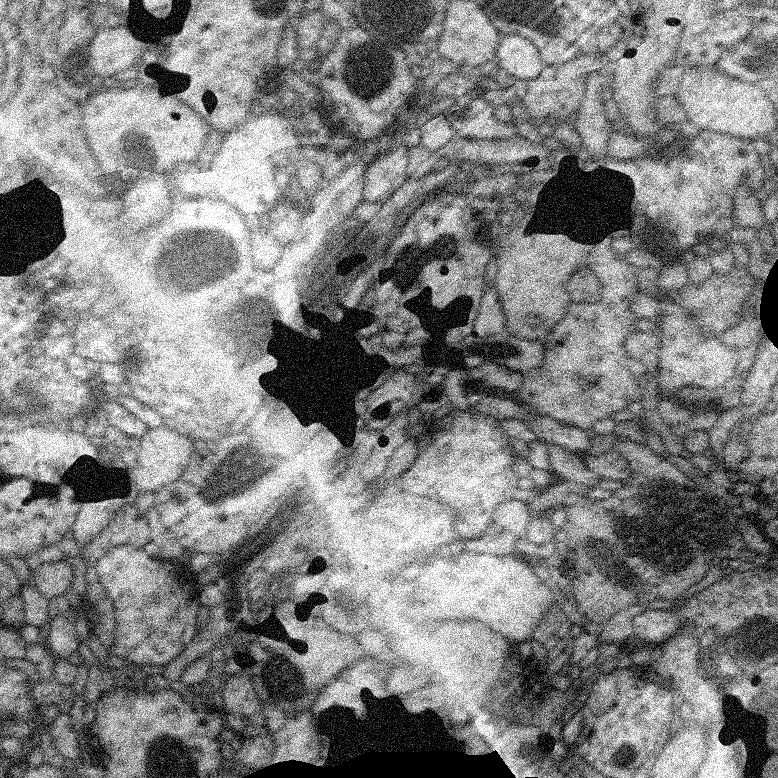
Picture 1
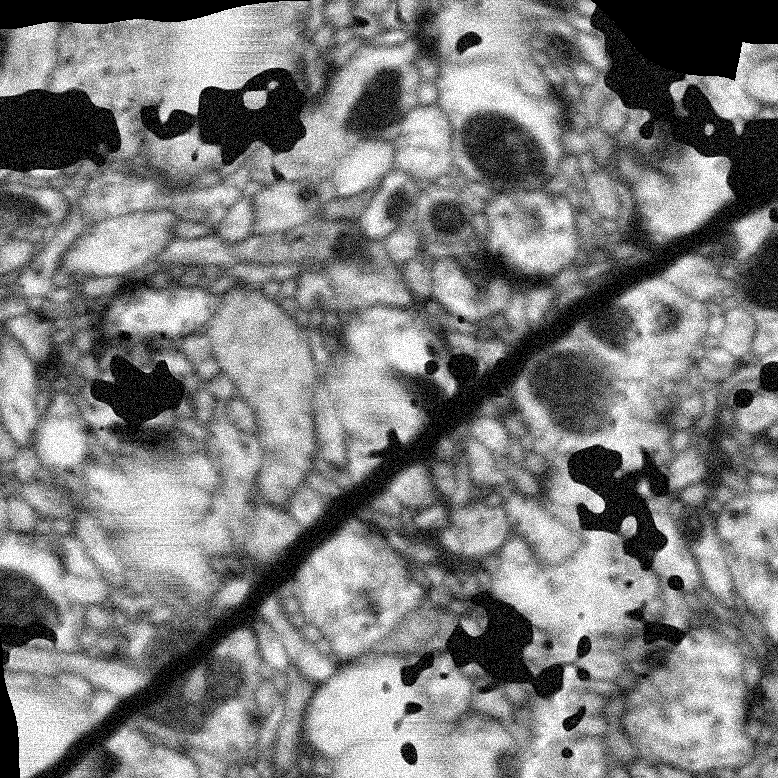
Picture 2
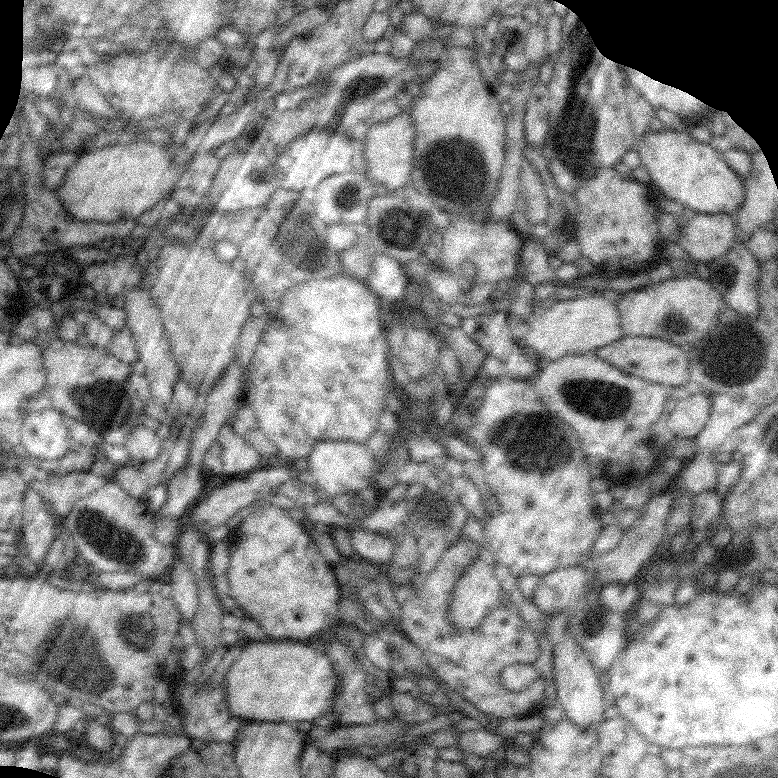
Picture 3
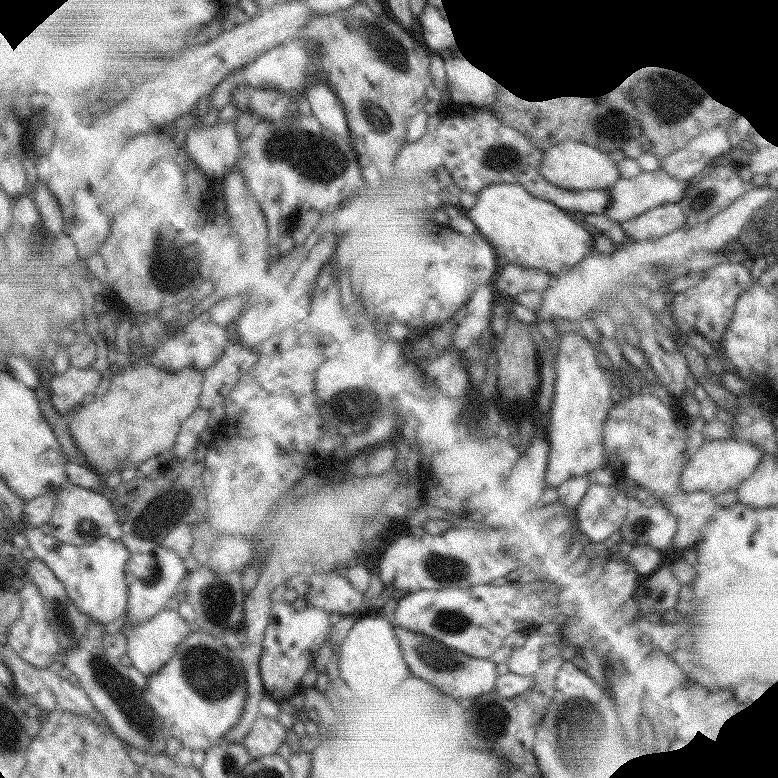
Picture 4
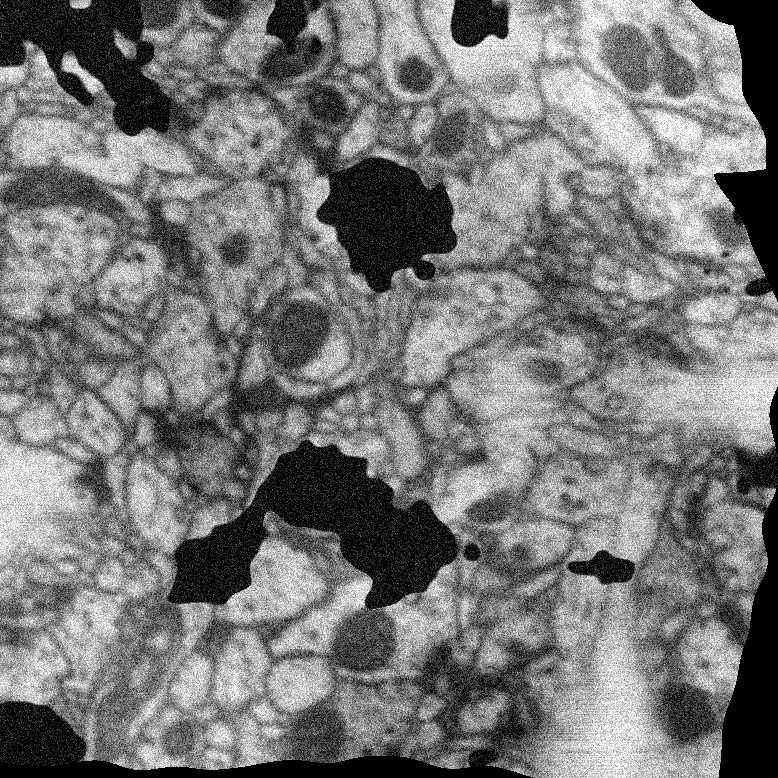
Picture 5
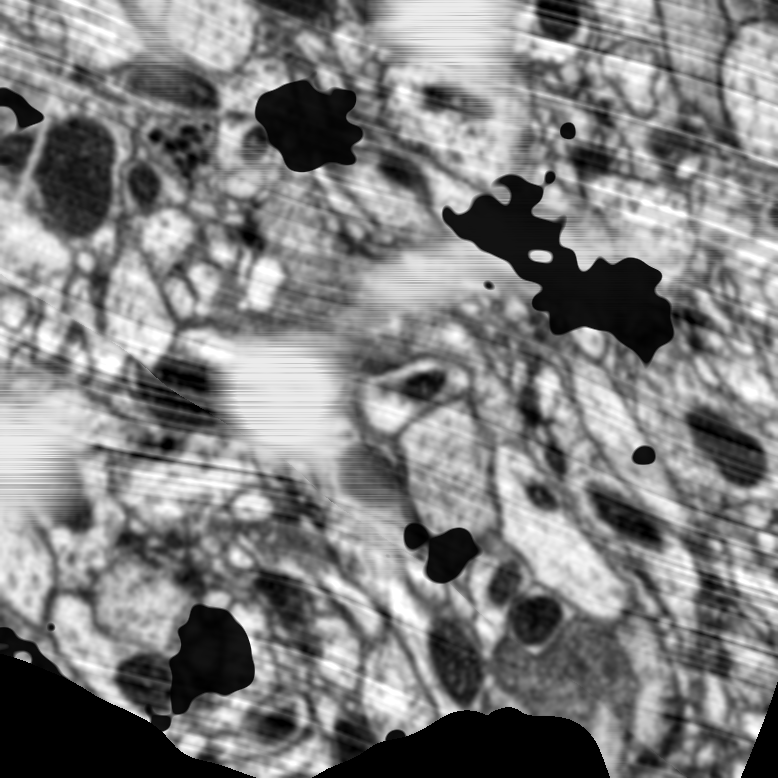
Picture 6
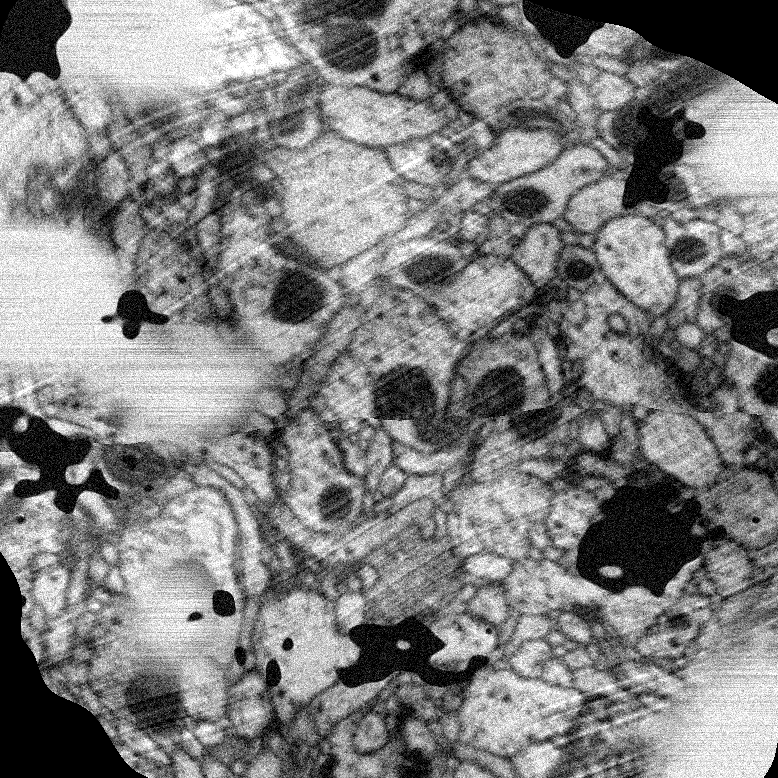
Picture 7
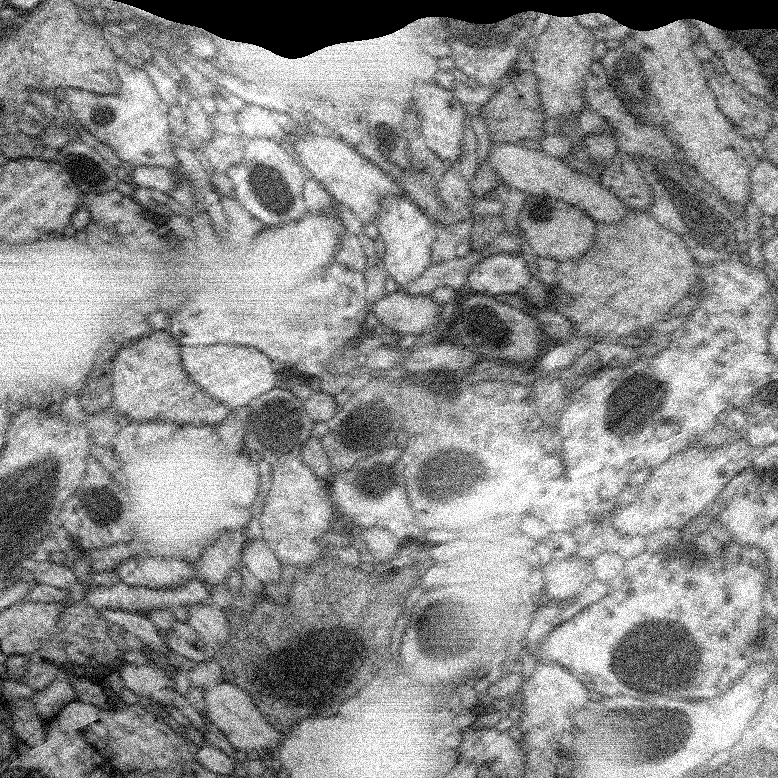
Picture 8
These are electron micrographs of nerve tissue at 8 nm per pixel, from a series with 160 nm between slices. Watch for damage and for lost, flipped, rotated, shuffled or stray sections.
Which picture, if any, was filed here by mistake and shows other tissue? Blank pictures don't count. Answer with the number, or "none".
6

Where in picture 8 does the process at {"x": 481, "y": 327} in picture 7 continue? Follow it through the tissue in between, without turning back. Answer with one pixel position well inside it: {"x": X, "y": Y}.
{"x": 407, "y": 315}

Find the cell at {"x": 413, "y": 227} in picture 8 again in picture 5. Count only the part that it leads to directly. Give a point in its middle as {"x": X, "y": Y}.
{"x": 363, "y": 132}

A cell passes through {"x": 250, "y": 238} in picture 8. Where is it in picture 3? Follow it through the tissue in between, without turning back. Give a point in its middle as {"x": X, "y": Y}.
{"x": 534, "y": 192}

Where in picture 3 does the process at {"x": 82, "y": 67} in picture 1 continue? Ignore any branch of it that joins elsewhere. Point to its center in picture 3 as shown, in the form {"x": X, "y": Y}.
{"x": 735, "y": 278}

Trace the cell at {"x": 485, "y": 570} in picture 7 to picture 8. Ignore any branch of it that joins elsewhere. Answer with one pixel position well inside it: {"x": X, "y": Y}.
{"x": 260, "y": 561}

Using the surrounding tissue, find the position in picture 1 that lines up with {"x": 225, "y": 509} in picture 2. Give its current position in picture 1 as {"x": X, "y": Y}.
{"x": 606, "y": 376}

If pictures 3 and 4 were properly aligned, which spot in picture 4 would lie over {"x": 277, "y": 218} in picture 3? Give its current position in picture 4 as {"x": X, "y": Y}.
{"x": 136, "y": 509}

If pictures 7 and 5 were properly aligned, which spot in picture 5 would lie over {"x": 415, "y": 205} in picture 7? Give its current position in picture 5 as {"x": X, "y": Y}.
{"x": 483, "y": 139}

